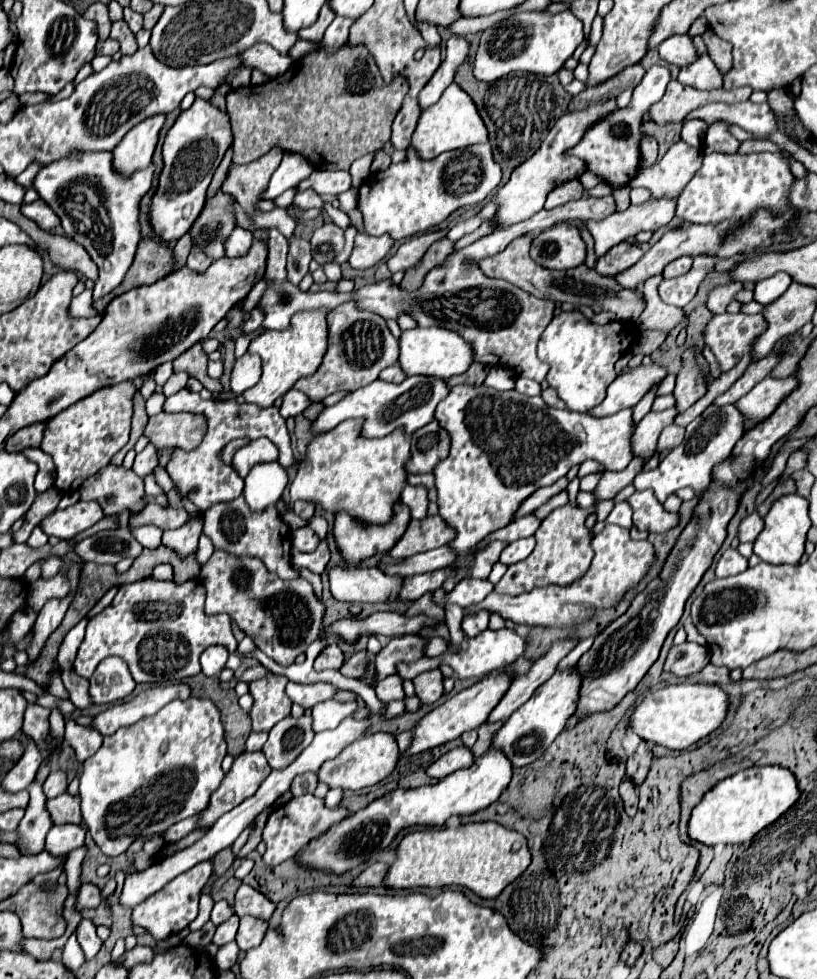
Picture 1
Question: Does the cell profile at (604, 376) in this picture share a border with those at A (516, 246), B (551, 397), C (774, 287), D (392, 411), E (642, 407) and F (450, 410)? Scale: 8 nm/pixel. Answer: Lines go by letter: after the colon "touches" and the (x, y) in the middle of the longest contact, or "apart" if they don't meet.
A: touches (625, 321)
B: touches (558, 396)
C: apart
D: apart
E: apart
F: touches (577, 411)

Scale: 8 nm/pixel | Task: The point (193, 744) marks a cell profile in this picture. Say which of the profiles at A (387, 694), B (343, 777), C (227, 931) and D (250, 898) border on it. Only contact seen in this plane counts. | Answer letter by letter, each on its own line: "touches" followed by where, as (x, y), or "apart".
A: apart
B: apart
C: apart
D: apart

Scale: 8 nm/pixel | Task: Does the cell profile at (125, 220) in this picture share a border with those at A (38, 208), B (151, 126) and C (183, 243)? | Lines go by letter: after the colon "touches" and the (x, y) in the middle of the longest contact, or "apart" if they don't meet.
A: touches (51, 209)
B: touches (125, 174)
C: apart

